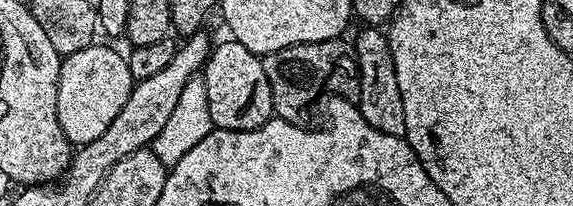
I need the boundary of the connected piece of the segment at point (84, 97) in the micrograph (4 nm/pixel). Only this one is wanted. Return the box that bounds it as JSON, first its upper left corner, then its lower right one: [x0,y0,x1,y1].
[58,43,133,146]

